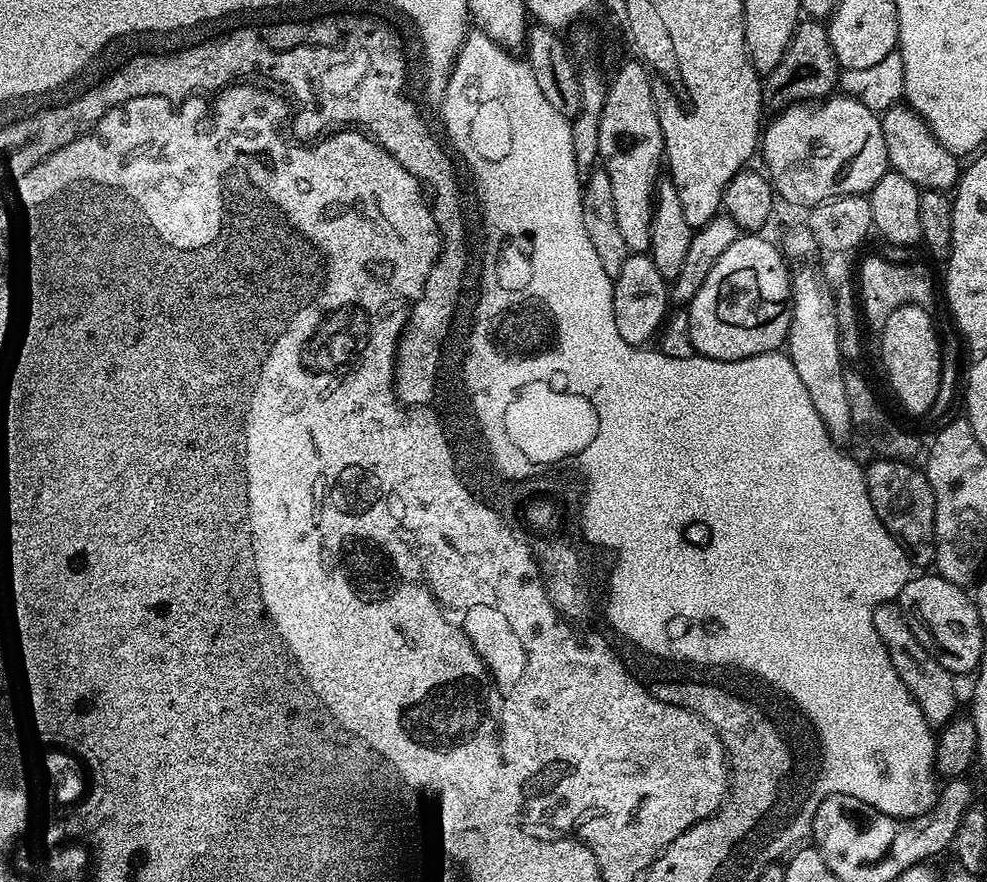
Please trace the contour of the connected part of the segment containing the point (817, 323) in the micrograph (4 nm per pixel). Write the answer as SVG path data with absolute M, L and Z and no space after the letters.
M819 267L800 268L791 273L792 278L792 321L786 341L786 354L794 362L794 370L798 370L798 378L802 378L802 386L806 386L806 394L810 394L810 402L814 402L814 410L818 410L818 418L827 426L833 439L843 440L848 432L853 431L850 418L850 402L846 398L846 361L839 352L838 325L835 317L833 292Z

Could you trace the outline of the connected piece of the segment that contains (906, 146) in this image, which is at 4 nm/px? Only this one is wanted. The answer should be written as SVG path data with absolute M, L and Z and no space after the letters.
M901 102L890 106L880 116L882 138L886 138L886 154L891 171L902 174L902 178L910 178L914 186L925 192L951 193L960 181L962 164L958 157L928 129L928 123L919 116L907 103Z

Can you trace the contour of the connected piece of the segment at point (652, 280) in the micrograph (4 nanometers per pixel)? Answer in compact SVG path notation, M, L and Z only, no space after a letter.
M630 254L625 258L625 264L612 281L612 305L614 326L618 326L618 334L622 334L627 344L647 345L644 343L661 331L670 312L670 284L658 274L651 255Z

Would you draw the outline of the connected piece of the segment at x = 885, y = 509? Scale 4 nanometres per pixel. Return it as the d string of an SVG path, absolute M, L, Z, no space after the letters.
M876 458L872 465L867 465L864 477L874 514L878 514L882 526L904 545L913 565L931 565L936 558L936 503L927 475L912 467L916 466L902 460Z

